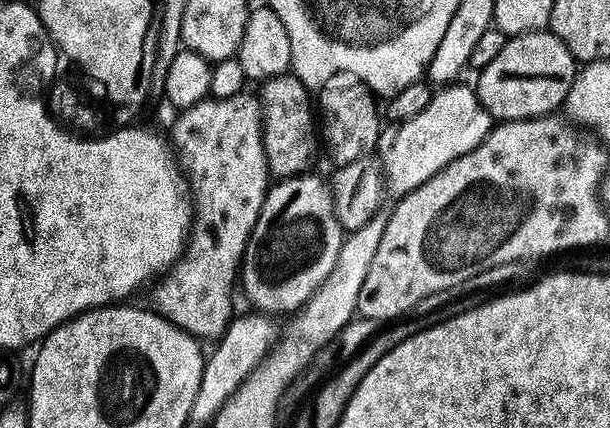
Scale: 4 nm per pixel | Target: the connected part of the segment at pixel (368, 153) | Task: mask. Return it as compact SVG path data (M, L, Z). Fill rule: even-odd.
M349 82L345 86L328 85L317 100L321 121L321 140L330 160L341 168L362 163L376 155L383 129L377 98L373 90L363 82Z

